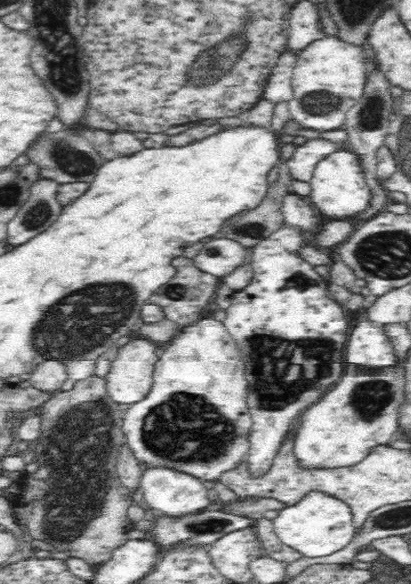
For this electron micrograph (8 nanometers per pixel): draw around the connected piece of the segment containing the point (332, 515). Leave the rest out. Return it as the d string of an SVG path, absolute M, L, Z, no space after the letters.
M309 493L301 503L281 509L272 522L281 543L305 557L325 557L340 551L353 540L356 527L351 515L351 509L335 496Z

